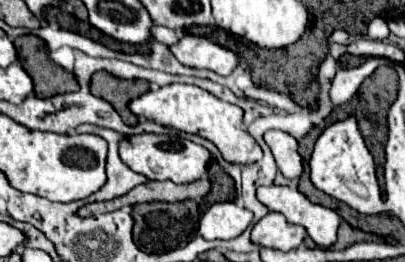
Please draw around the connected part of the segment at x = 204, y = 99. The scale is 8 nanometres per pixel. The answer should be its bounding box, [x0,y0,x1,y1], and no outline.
[130,84,262,164]

